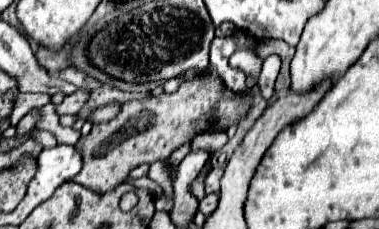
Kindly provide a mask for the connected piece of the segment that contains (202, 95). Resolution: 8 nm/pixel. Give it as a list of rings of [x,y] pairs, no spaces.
[[[213,72],[203,74],[203,78],[195,76],[183,80],[177,92],[129,100],[113,120],[95,124],[91,134],[77,142],[83,154],[83,168],[73,182],[95,190],[95,194],[111,192],[115,186],[123,184],[129,172],[139,164],[167,160],[183,142],[191,142],[203,132],[227,130],[229,126],[239,124],[251,110],[251,100],[253,96],[249,90],[237,94]]]

